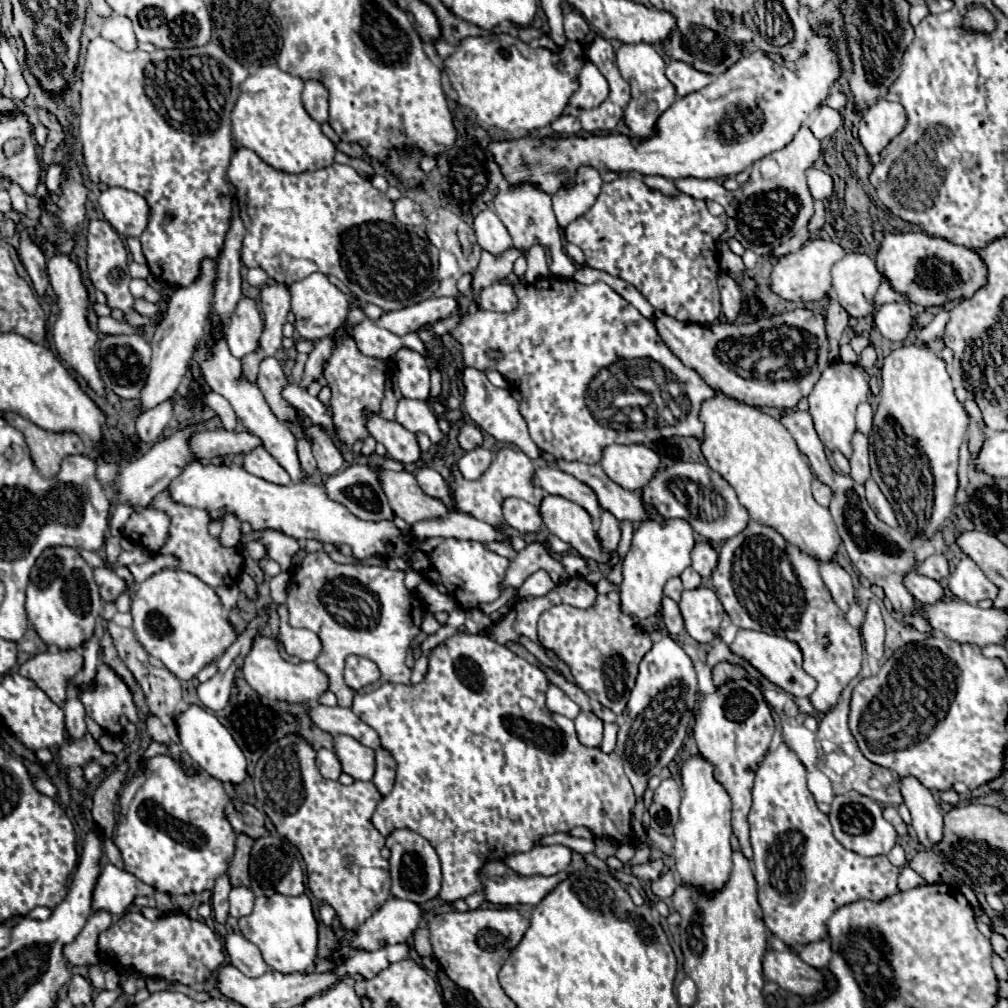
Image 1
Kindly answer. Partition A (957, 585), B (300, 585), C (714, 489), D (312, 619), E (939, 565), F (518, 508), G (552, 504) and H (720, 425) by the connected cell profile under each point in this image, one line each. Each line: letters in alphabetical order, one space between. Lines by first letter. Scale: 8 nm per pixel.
A
B D
C
E
F
G
H

